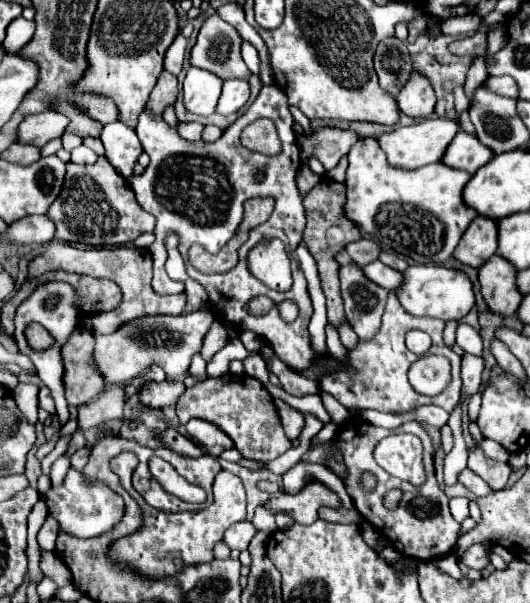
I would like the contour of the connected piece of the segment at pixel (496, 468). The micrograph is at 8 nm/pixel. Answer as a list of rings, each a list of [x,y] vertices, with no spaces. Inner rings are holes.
[[[473,447],[467,453],[469,453],[467,467],[471,471],[475,471],[481,479],[485,479],[493,487],[493,491],[499,491],[506,487],[509,475],[511,475],[509,463],[501,463],[501,461],[485,457],[479,447]]]

